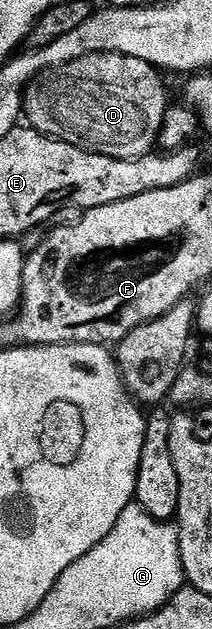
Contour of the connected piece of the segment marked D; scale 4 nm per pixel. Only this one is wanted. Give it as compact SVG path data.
M91 54L85 58L74 60L70 64L59 67L47 76L41 77L39 81L28 87L24 91L24 114L26 122L31 129L36 130L40 134L46 134L50 138L56 138L60 142L69 142L75 146L81 146L84 150L90 150L98 154L105 154L111 158L142 158L146 154L153 153L154 147L157 145L160 129L163 127L163 117L170 107L168 94L164 91L164 82L161 71L152 66L146 60L138 60L134 56L122 56L121 54Z

